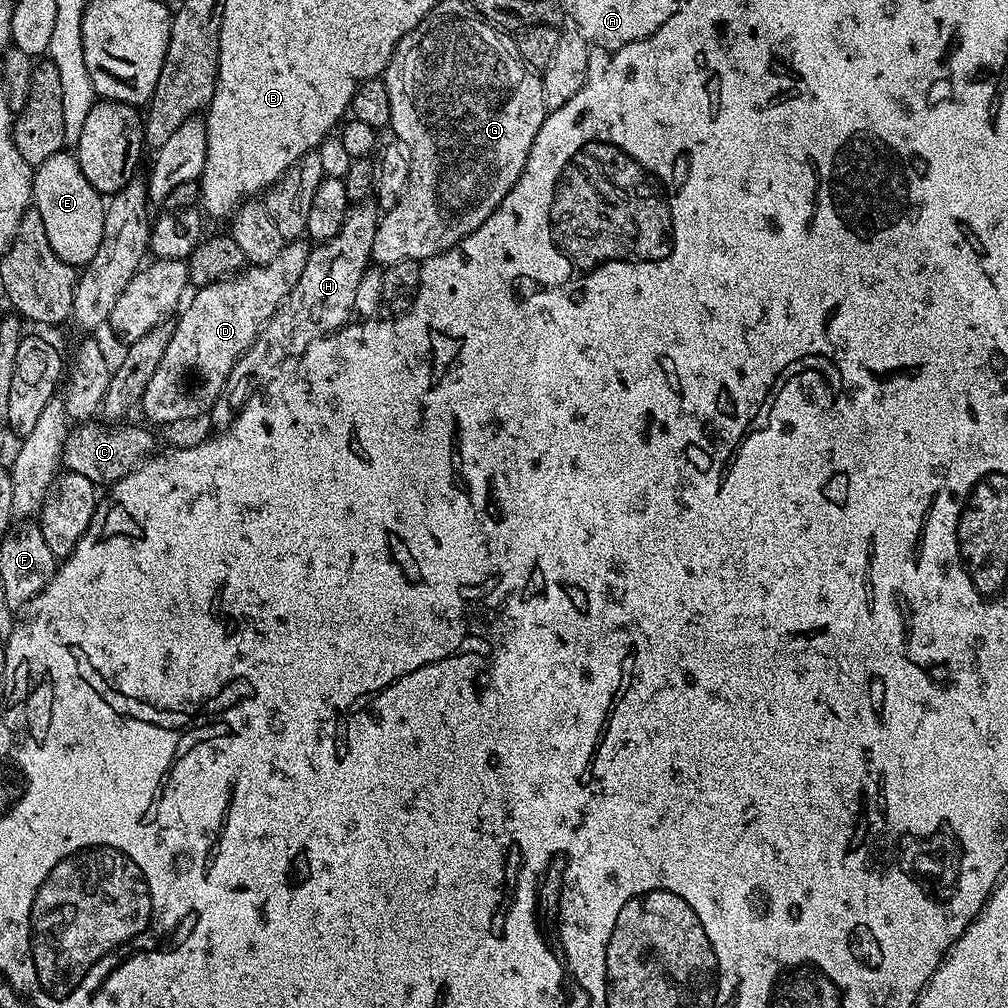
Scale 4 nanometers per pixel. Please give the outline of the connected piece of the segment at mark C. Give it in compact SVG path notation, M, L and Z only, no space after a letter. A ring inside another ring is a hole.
M80 422L69 431L64 444L63 467L69 472L83 474L97 486L111 486L143 464L156 449L156 440L146 428L129 422L115 426L99 422Z

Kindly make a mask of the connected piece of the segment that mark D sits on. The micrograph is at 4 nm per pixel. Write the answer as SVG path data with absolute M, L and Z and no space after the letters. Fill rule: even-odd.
M303 239L285 243L283 250L269 264L245 267L235 276L227 276L224 280L195 289L191 293L192 301L190 296L182 311L175 317L174 334L170 342L166 342L166 352L162 354L162 360L158 362L158 368L151 375L150 384L146 386L142 397L142 409L144 408L150 419L157 420L160 424L176 424L179 420L196 420L209 411L218 394L222 394L222 386L226 386L226 378L230 378L234 362L238 362L241 354L256 341L256 336L264 323L287 298L290 290L294 290L298 278L302 278L309 251L309 245Z

